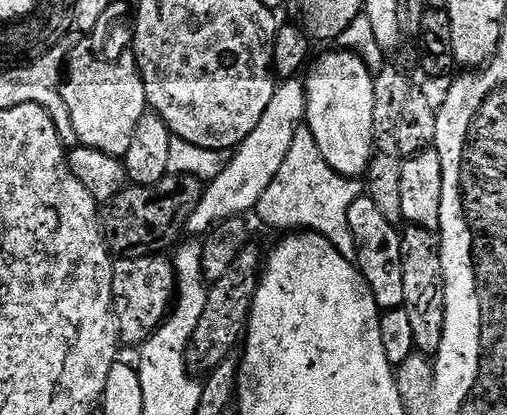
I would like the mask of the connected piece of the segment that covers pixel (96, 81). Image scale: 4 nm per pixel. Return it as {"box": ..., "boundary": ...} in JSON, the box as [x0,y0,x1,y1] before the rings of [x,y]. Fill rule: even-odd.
{"box":[59,53,149,159],"boundary":[[[98,53],[78,54],[66,63],[65,77],[59,87],[59,93],[64,97],[66,107],[72,114],[73,127],[76,128],[82,145],[97,148],[113,158],[122,159],[129,152],[129,144],[133,144],[133,136],[141,124],[141,116],[149,110],[143,77],[130,61],[108,62]]]}

